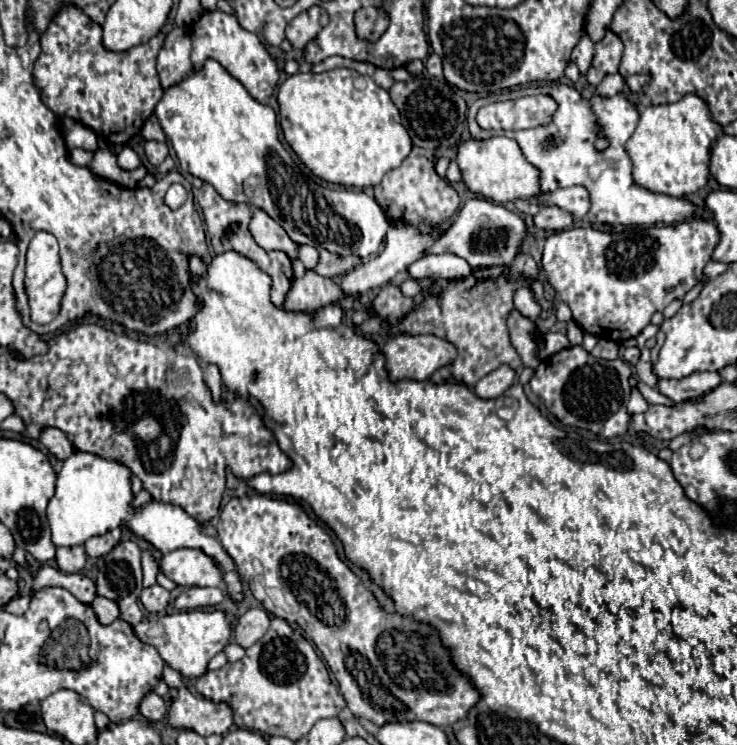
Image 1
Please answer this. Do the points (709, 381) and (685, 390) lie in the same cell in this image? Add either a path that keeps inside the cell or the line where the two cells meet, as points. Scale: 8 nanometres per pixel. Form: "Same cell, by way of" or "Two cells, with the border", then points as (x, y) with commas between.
Same cell, by way of (694, 393)

